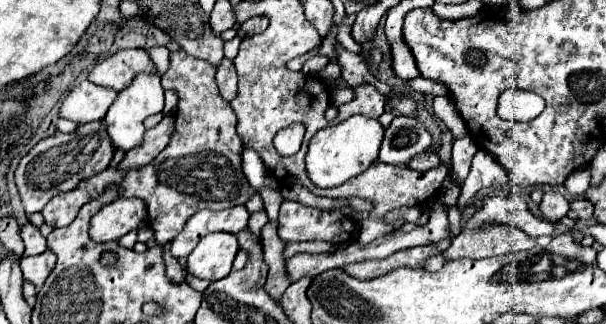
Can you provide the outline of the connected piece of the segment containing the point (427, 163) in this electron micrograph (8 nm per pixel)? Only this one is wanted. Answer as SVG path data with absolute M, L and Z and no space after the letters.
M432 151L432 153L422 153L422 155L414 157L412 161L408 161L406 167L414 167L414 169L422 171L422 169L432 169L432 167L436 167L436 165L440 165L440 159L438 159L438 155Z

